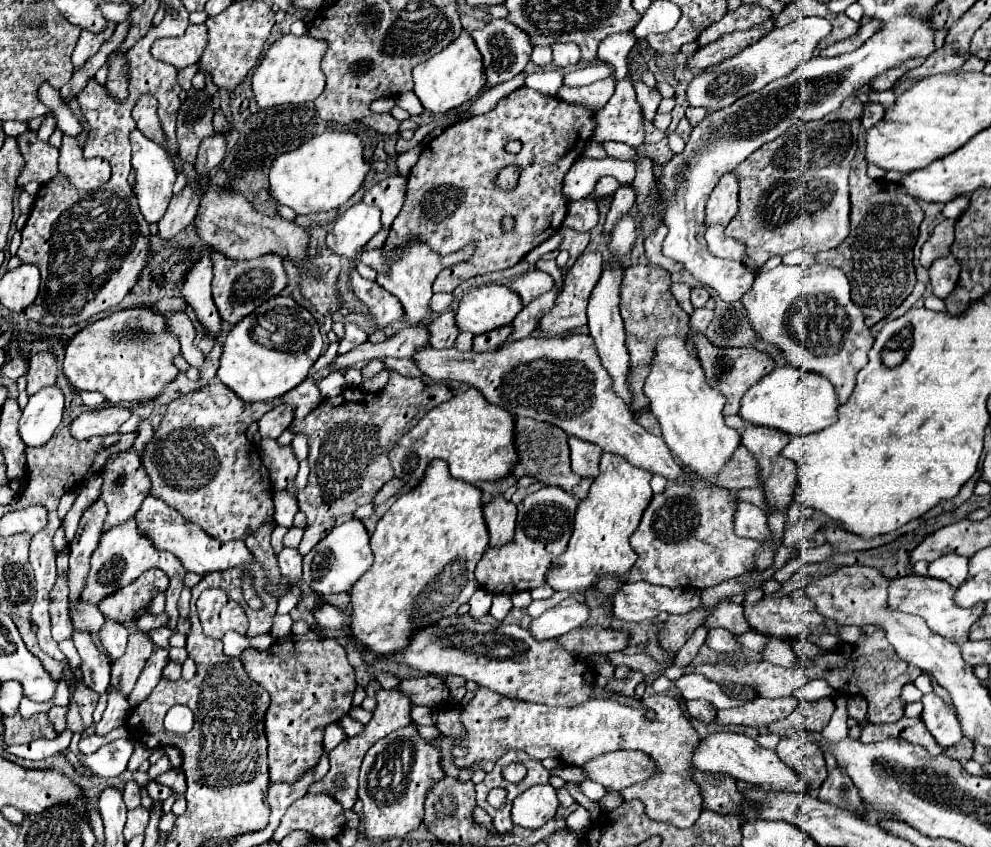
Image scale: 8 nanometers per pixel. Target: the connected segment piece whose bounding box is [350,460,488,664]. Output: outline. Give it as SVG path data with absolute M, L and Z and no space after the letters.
M436 460L432 466L428 466L420 484L402 494L380 518L370 538L370 548L376 560L350 590L352 634L370 648L370 656L366 656L368 664L372 664L382 654L404 648L412 630L422 628L434 620L438 622L440 616L454 614L478 590L474 568L488 546L488 526L484 522L482 510L482 490L466 484L464 480L452 478L452 474L448 474L448 464Z

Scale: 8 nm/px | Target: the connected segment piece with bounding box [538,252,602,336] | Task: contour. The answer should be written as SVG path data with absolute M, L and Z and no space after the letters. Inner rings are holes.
M584 252L584 254L574 262L574 266L566 272L564 290L562 290L562 294L558 296L554 308L540 320L538 328L544 330L544 332L550 332L550 334L554 336L554 334L572 332L572 330L584 326L584 324L586 324L588 298L590 298L590 292L592 292L592 288L596 286L600 274L602 274L602 254L600 254L600 252Z

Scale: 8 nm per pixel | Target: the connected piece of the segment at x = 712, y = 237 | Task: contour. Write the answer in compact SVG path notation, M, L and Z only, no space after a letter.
M708 226L706 228L706 242L708 250L718 256L718 258L728 258L728 260L742 260L744 258L744 246L732 238L728 238L724 232L724 226Z

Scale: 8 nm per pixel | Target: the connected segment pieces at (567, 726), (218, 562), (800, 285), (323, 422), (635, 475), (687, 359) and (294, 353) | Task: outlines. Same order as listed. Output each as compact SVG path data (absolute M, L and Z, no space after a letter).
M482 686L476 690L462 716L462 724L466 728L462 746L468 746L468 754L464 758L454 758L454 762L464 768L480 760L498 762L508 750L524 750L534 760L556 758L570 766L584 766L588 758L598 758L600 754L614 750L642 750L656 760L660 774L652 780L624 788L624 800L642 800L646 814L652 820L670 822L678 828L690 828L702 812L702 794L690 774L690 758L694 746L698 744L698 734L690 726L690 718L684 714L674 696L652 694L642 702L644 708L656 712L654 720L646 720L644 710L622 706L614 700L592 700L582 702L580 706L554 708L508 698Z
M148 496L142 504L142 508L136 514L138 526L140 530L154 540L154 546L158 550L168 550L172 552L176 558L180 558L180 562L184 564L184 568L188 572L206 576L212 572L224 572L230 568L238 568L238 566L246 566L246 564L254 564L252 552L246 548L246 544L242 540L238 542L218 542L216 538L208 536L200 526L188 522L178 510L172 510L168 504L160 502L158 498Z
M780 264L756 276L742 304L748 310L752 328L764 340L780 346L788 364L826 376L838 390L838 402L848 402L856 374L866 366L874 340L870 338L870 328L864 324L864 316L850 300L850 284L844 272L824 264L808 268Z
M390 370L390 380L378 394L346 388L344 394L324 400L308 418L292 420L288 430L304 432L308 438L310 464L306 490L296 494L298 506L308 518L304 538L298 546L302 554L308 554L334 528L338 516L352 514L358 506L372 502L376 492L394 478L388 454L406 428L452 396L452 388L444 384L426 384L422 378L406 378Z
M602 454L600 474L588 490L588 496L578 502L574 532L564 554L552 558L552 568L546 574L546 582L554 590L582 592L592 588L596 576L614 574L624 578L636 562L636 552L630 548L630 536L638 528L640 518L652 500L650 488L652 474L624 462L620 454Z
M664 338L658 342L644 392L648 394L652 414L662 426L662 438L678 462L700 474L702 480L712 482L740 446L740 434L724 424L722 408L726 400L706 384L704 370L700 362L688 354L684 340Z
M276 296L260 304L252 314L244 316L236 326L232 326L224 340L218 378L244 402L270 402L278 396L284 396L288 390L296 388L300 382L304 382L310 366L322 354L322 344L324 340L316 318L304 306L296 304L290 296Z

